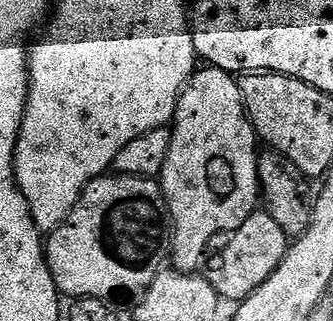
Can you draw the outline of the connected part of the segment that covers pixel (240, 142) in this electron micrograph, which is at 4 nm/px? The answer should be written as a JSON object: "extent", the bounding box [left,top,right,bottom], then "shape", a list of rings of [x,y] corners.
{"extent":[160,67,259,274],"shape":[[[213,67],[199,68],[178,96],[168,159],[164,159],[160,178],[170,212],[172,265],[174,261],[177,272],[197,274],[210,240],[217,233],[233,233],[259,208],[259,150],[254,145],[254,126],[246,116],[235,74]]]}

